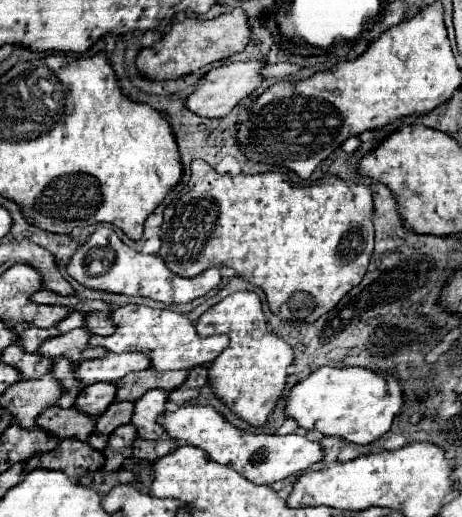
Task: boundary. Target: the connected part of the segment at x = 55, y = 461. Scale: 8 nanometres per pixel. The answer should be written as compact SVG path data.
M75 437L63 439L57 449L33 455L25 463L25 471L45 467L45 469L61 469L75 477L75 471L97 471L105 463L105 455L93 449L87 441L79 441Z

